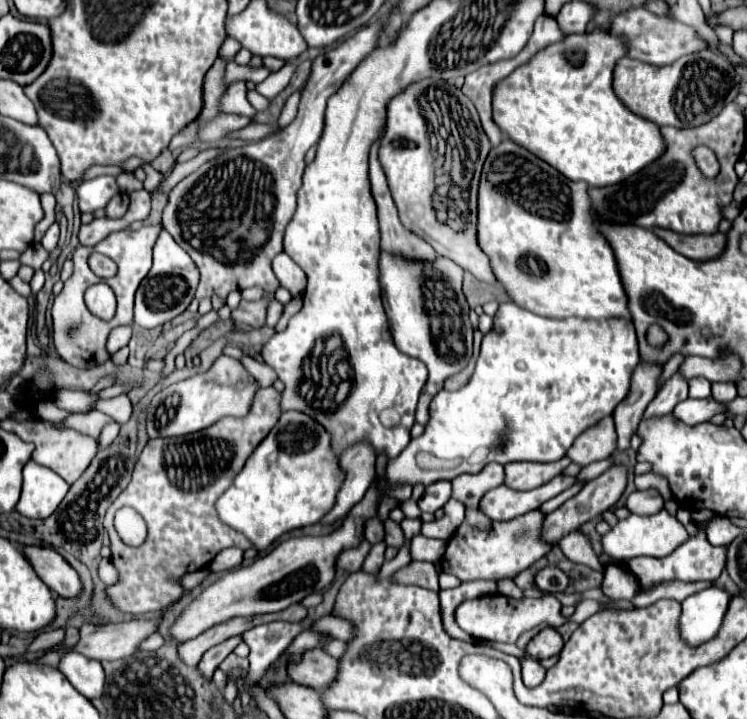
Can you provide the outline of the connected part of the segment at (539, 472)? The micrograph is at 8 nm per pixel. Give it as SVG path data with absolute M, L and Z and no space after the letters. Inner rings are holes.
M563 457L555 463L511 463L505 465L505 485L511 489L527 491L545 485L555 475L563 473L563 469L571 463L569 457Z

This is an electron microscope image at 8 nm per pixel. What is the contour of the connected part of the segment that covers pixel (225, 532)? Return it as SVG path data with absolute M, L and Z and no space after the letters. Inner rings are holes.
M273 387L259 389L251 413L243 419L225 417L191 435L149 439L139 455L131 483L111 503L103 521L111 539L111 561L119 571L119 581L105 589L113 607L131 615L161 611L181 597L181 579L185 573L203 569L225 547L251 549L251 541L247 541L243 533L221 523L215 501L233 483L249 455L279 421L279 403L281 393ZM125 505L137 509L147 521L149 535L141 547L127 547L115 533L113 515Z

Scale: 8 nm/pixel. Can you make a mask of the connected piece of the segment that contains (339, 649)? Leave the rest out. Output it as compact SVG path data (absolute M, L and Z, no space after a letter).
M331 639L331 641L323 643L321 647L323 647L323 651L325 651L325 653L329 653L329 655L331 655L331 657L335 657L335 659L343 657L343 653L345 653L345 643L343 643L343 641L339 641L339 639Z

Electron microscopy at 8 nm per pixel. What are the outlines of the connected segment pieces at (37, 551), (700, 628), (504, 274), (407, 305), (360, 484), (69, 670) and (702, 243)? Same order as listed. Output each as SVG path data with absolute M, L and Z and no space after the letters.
M21 545L21 551L51 591L61 597L75 597L81 591L79 575L57 551L39 545Z
M711 585L695 595L689 595L681 605L681 635L689 645L701 645L709 637L715 637L719 631L721 619L727 611L731 595Z
M503 139L491 149L481 171L477 199L477 241L483 253L487 253L499 285L523 309L553 319L631 319L615 255L591 221L587 183L563 177L557 169L509 139Z
M381 253L379 271L385 313L389 317L397 349L423 361L429 369L429 379L421 391L415 411L417 423L425 425L429 419L431 399L443 389L445 379L463 371L471 359L473 327L469 321L469 305L461 291L463 269L445 257L439 257L435 263L415 263Z
M357 441L343 449L341 467L345 469L345 481L337 495L335 507L323 517L321 523L333 523L349 513L349 509L363 499L369 485L375 479L375 449L369 441Z
M69 651L69 653L61 655L57 669L87 699L103 695L105 673L103 673L103 667L99 661L87 659L85 655L81 655L77 651Z
M653 229L657 237L661 237L669 247L673 247L677 253L695 259L695 261L707 261L715 259L725 249L725 235L723 233L711 233L711 235L679 235L671 229Z

